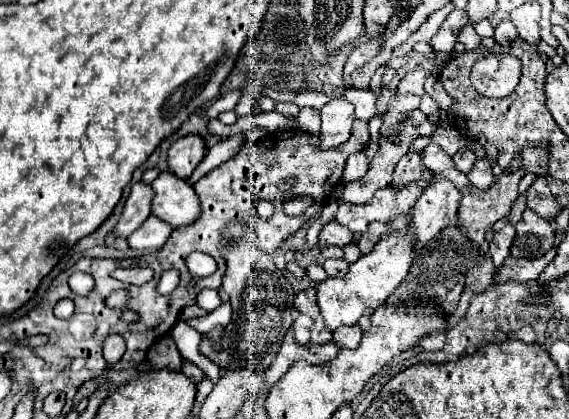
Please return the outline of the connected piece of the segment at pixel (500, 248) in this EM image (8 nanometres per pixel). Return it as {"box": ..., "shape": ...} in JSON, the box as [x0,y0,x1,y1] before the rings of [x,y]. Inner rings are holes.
{"box":[488,224,516,268],"shape":[[[506,224],[502,230],[494,232],[494,238],[492,238],[492,242],[490,242],[490,248],[488,248],[488,250],[490,250],[492,262],[496,264],[496,268],[498,268],[498,266],[502,266],[504,258],[510,254],[510,244],[512,244],[514,236],[516,236],[516,230],[514,230],[514,226],[512,226],[512,224]]]}

